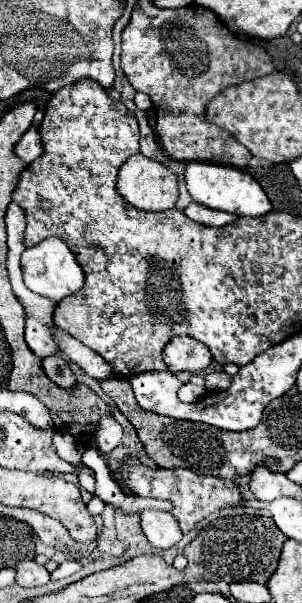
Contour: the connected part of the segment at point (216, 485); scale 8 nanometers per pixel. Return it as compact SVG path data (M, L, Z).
M126 460L124 476L118 482L126 484L138 496L170 500L174 504L172 514L180 522L180 528L182 528L184 534L188 534L208 514L212 514L212 512L216 512L220 508L226 508L226 506L236 506L238 500L240 500L238 486L232 480L202 476L202 474L196 474L196 472L184 470L184 468L170 468L170 470L156 468L156 470L148 470L138 460Z

